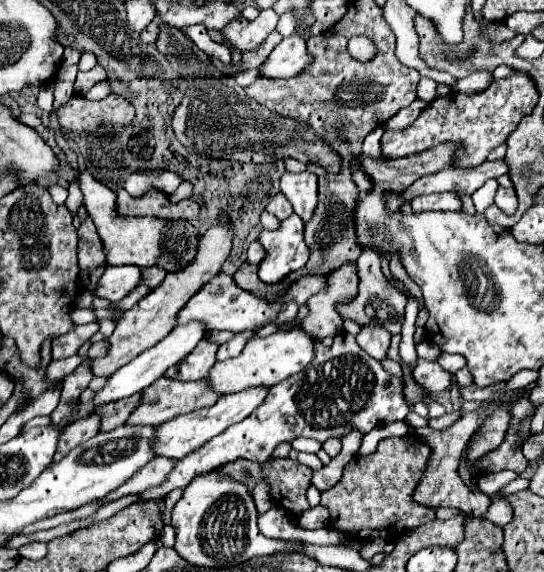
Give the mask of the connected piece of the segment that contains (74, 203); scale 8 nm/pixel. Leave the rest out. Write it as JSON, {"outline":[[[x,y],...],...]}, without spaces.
{"outline":[[[69,183],[69,197],[67,197],[67,203],[65,205],[67,205],[67,209],[69,209],[69,213],[73,217],[77,215],[81,203],[83,203],[83,195],[79,193],[79,187],[75,183]]]}

